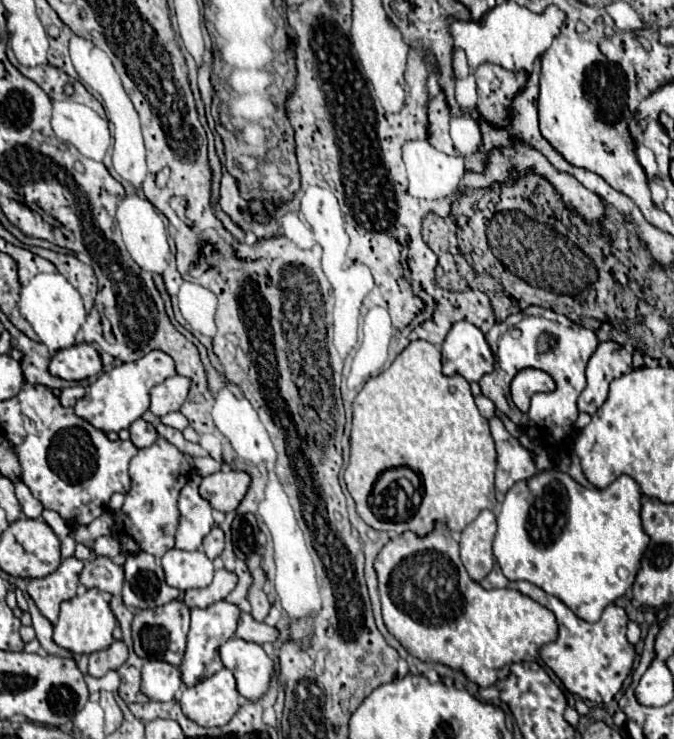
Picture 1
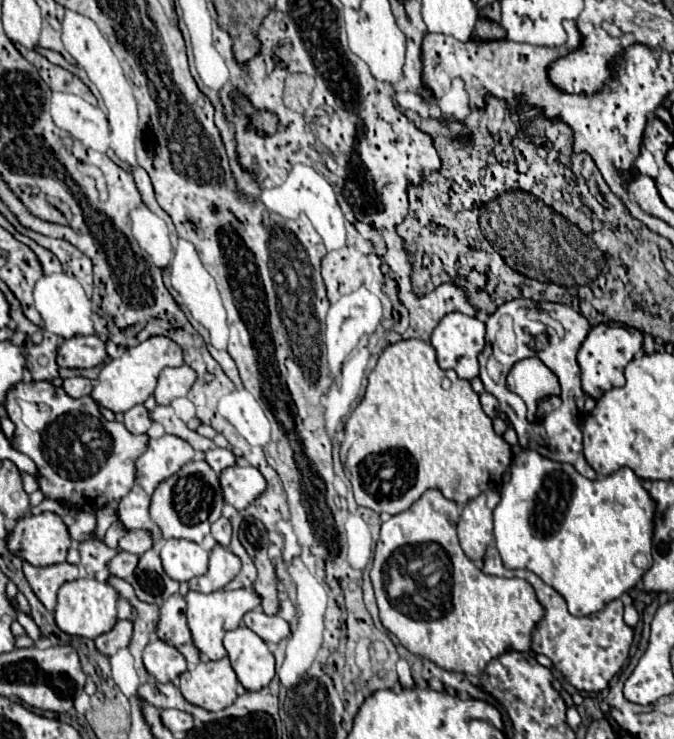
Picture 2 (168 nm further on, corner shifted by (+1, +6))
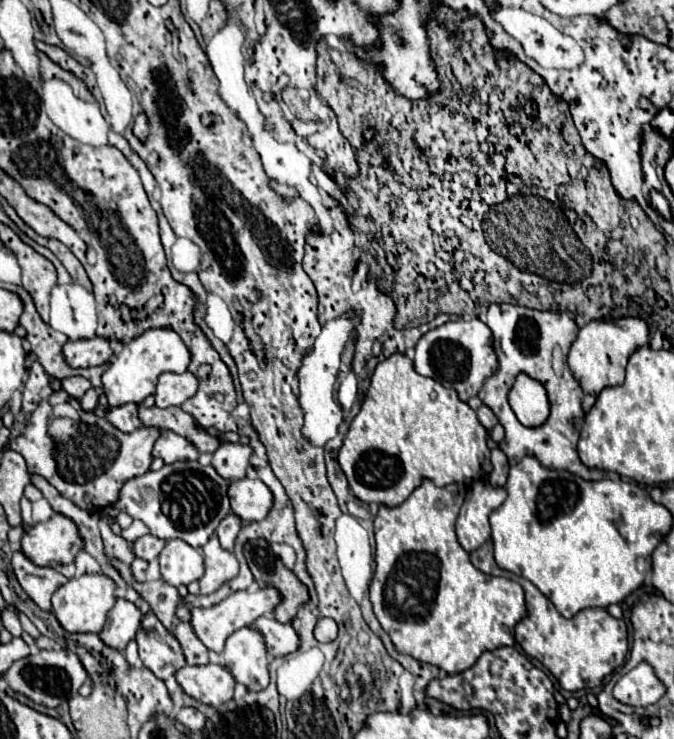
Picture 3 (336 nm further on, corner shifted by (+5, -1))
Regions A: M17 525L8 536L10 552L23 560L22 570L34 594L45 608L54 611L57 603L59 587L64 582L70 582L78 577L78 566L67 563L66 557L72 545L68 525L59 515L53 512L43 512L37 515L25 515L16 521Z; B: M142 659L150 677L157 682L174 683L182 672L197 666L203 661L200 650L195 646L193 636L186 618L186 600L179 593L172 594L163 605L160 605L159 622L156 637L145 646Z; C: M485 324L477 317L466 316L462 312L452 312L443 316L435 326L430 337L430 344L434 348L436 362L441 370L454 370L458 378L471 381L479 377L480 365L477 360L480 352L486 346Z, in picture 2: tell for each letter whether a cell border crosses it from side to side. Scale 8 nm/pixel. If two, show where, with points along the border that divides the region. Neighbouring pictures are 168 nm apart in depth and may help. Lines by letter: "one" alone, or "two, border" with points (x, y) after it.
A: two, border (23, 561), (25, 560), (39, 566), (65, 561)
B: two, border (155, 638), (163, 639), (170, 643), (184, 657), (189, 667)
C: one

